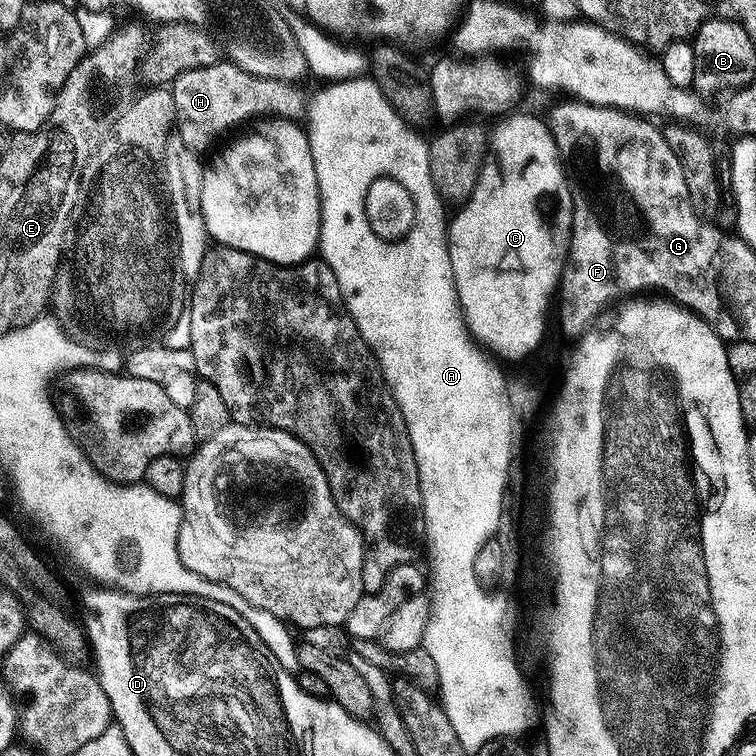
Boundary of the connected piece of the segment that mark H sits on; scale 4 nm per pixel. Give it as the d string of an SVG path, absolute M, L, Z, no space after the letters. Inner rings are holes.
M222 60L212 66L198 67L188 71L180 84L171 81L170 91L174 100L174 110L180 108L178 128L184 128L184 140L192 144L192 148L202 148L208 152L204 144L210 148L218 138L216 132L223 128L225 132L233 129L233 124L252 116L286 119L292 123L299 121L298 88L295 85L280 83L274 79L262 79L252 76L249 72L240 76L240 68L235 64Z

